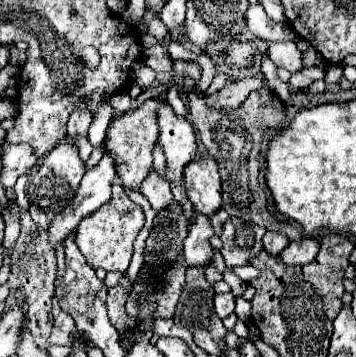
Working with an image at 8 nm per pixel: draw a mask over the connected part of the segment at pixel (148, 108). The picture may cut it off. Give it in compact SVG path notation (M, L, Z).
M160 95L150 97L144 101L142 107L132 109L122 117L114 117L110 121L110 127L106 133L106 153L110 153L114 157L116 171L118 171L122 185L136 189L136 191L140 189L140 183L146 179L148 171L152 169L152 149L158 139L158 125L156 125L158 123L158 117L156 117L158 99L162 99L162 97Z

